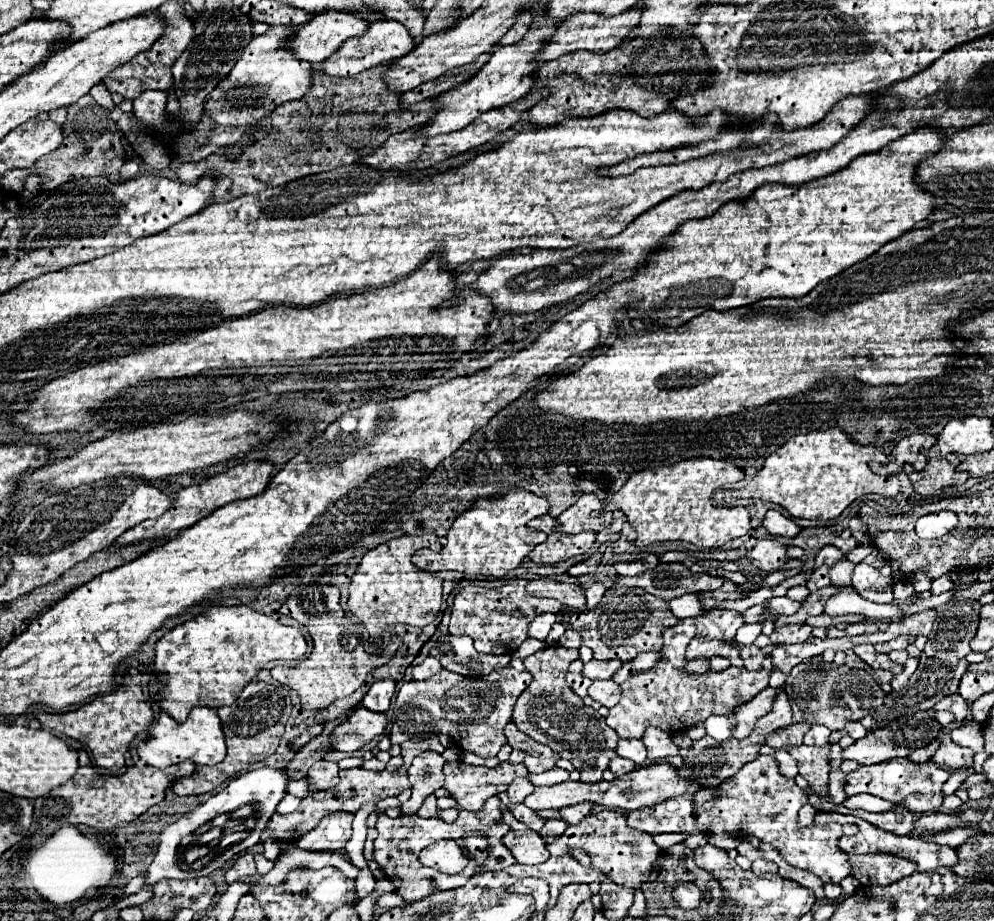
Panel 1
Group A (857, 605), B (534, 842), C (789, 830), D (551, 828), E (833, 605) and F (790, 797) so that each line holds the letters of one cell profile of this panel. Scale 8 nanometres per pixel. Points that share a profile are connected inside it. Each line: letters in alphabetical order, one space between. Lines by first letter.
A E
B
C F
D

